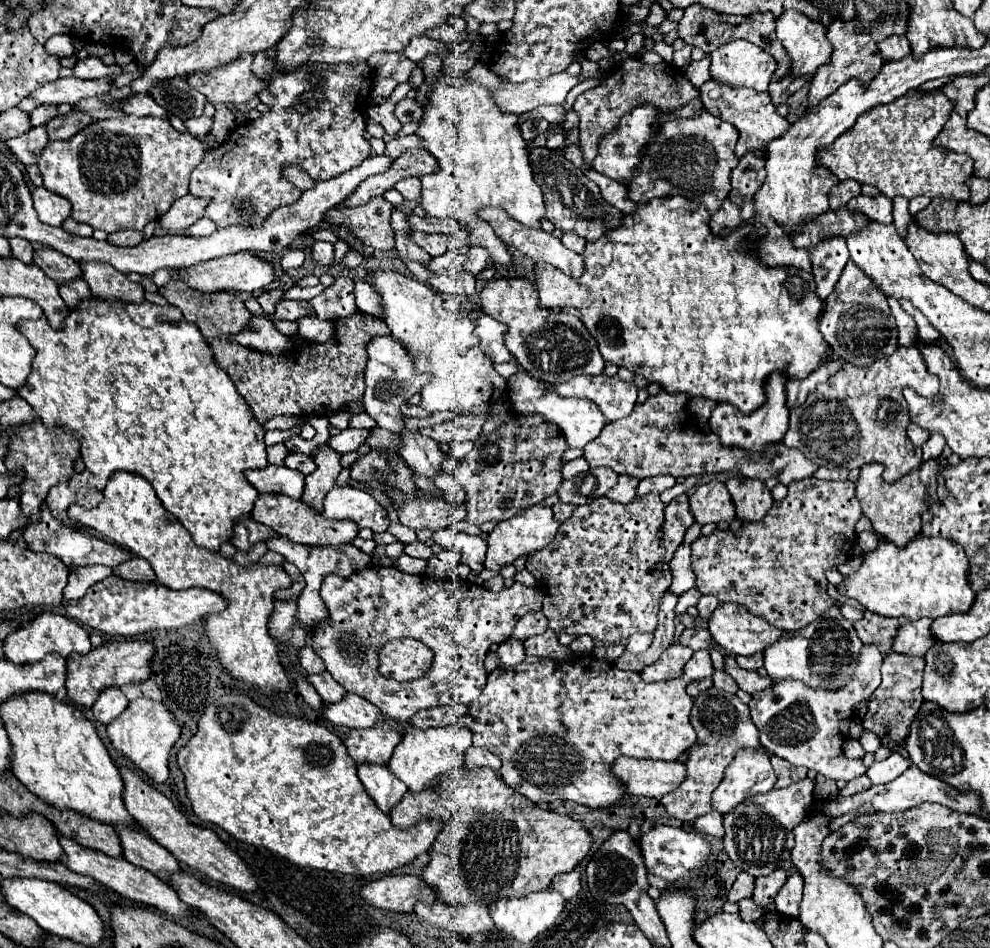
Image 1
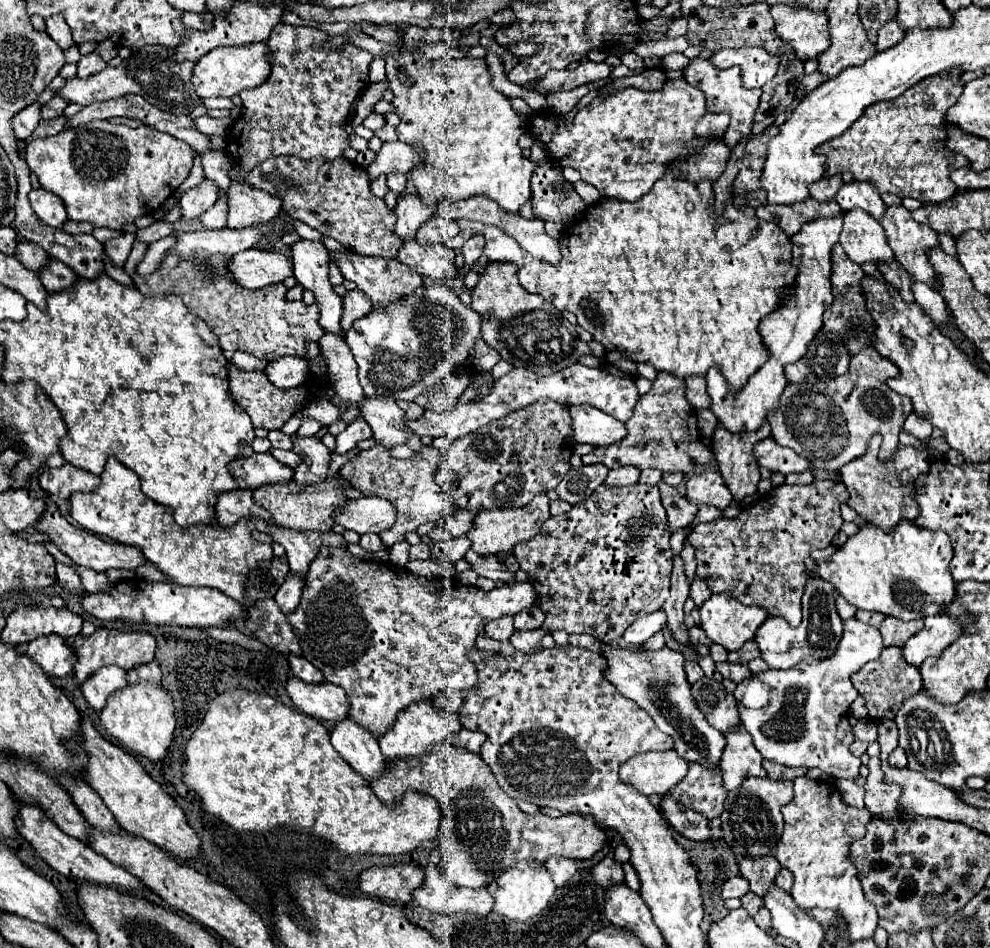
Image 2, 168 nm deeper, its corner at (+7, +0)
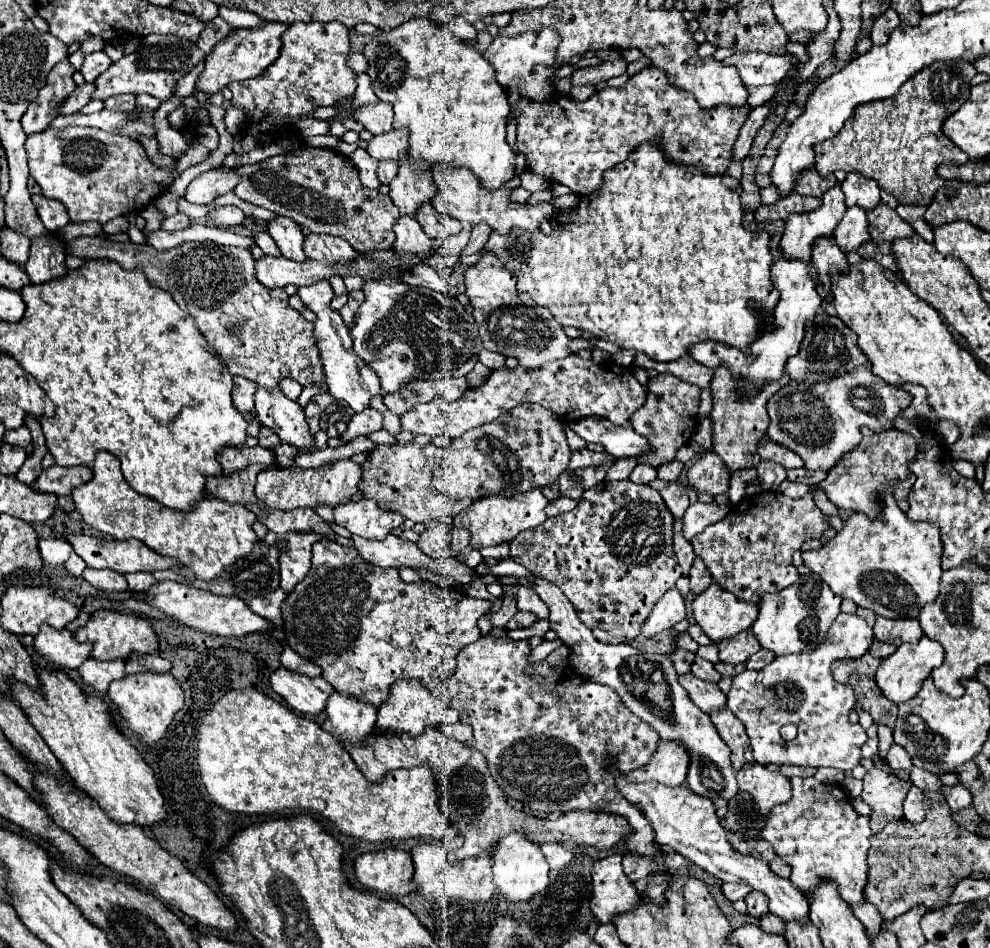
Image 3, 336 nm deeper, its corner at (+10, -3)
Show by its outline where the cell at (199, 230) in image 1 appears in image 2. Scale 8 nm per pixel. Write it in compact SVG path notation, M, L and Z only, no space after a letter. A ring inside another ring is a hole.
M221 190L219 200L199 216L205 228L225 228L227 226L227 190Z

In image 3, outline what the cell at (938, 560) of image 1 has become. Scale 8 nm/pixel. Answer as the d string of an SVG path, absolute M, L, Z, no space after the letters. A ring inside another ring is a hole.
M884 495L884 511L878 519L872 521L864 513L854 513L832 541L820 551L802 553L802 559L836 595L854 601L858 607L872 609L888 619L912 619L924 605L936 601L942 575L940 555L938 527L928 521L910 521L894 497Z

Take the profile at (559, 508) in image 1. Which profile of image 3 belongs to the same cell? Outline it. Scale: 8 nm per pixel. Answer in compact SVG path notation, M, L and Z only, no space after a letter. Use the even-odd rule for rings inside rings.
M558 497L558 499L554 499L554 501L550 501L548 505L546 505L546 515L548 517L552 517L552 515L562 515L562 513L566 513L566 511L572 511L574 507L578 505L578 501L574 501L574 499L568 499L568 497Z

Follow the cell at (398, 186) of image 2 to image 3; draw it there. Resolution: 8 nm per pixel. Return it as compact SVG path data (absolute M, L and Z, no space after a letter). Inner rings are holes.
M380 161L378 179L382 185L388 185L392 181L392 177L396 177L396 173L398 173L398 165L394 161Z

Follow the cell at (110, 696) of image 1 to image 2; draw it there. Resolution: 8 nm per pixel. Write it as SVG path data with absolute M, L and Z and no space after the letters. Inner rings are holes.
M107 666L103 670L97 670L87 682L83 682L81 690L87 702L97 712L101 712L107 702L107 696L123 686L127 686L127 672L119 670L119 666Z

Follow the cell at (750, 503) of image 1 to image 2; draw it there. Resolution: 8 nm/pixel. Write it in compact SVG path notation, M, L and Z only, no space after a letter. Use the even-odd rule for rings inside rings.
M769 422L747 434L731 434L729 430L723 430L723 426L717 426L713 432L711 448L715 450L715 460L725 478L725 484L733 494L733 500L737 502L757 492L757 482L761 476L759 464L755 462L755 456L751 456L751 450L755 442L767 436L771 436Z

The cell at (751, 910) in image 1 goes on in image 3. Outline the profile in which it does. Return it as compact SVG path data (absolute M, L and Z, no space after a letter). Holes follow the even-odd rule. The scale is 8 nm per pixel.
M750 891L744 901L748 905L748 915L752 915L754 919L760 919L760 917L764 917L768 913L768 899L764 897L764 893Z

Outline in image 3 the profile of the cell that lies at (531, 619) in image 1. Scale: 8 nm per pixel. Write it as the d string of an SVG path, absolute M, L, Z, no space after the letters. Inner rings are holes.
M518 611L518 613L512 617L512 621L508 621L506 629L522 629L522 627L530 627L534 621L536 621L536 615L534 615L534 613Z

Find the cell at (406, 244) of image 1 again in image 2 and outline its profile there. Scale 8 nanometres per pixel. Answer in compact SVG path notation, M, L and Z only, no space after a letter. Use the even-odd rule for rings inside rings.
M403 194L397 200L395 206L395 214L397 214L397 222L395 222L395 232L403 238L403 240L411 240L415 238L417 228L427 222L435 212L435 206L423 206L423 200L419 198L419 194Z

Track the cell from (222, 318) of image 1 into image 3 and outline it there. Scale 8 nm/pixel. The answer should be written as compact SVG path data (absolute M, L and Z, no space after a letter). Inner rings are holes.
M100 235L78 237L68 245L72 255L88 259L110 259L124 269L140 269L148 281L168 291L174 301L196 319L196 327L206 341L226 361L234 375L242 375L258 383L254 395L258 417L264 425L274 425L274 433L282 443L298 451L316 451L314 435L304 421L304 407L298 401L286 399L280 393L278 381L292 377L302 385L324 381L316 341L312 337L312 323L288 305L284 288L266 289L254 277L254 257L242 247L224 247L216 243L184 243L170 251L156 251L150 245L124 247L124 243L106 241Z

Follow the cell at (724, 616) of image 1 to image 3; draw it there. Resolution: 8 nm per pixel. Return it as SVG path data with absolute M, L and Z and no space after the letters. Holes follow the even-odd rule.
M712 583L692 603L694 619L712 643L734 637L752 627L758 617L758 605L738 601L730 591Z

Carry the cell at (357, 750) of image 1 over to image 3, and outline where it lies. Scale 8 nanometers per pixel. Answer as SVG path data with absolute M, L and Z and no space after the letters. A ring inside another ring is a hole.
M322 539L312 545L312 567L308 575L282 603L282 619L288 645L300 657L320 665L322 677L338 693L356 697L378 709L384 705L390 687L398 679L416 677L424 687L434 691L444 679L454 675L458 651L482 637L476 621L488 609L490 601L474 599L458 587L442 587L430 581L404 583L396 567L384 569L368 565L358 557L354 547L346 549L334 541Z

